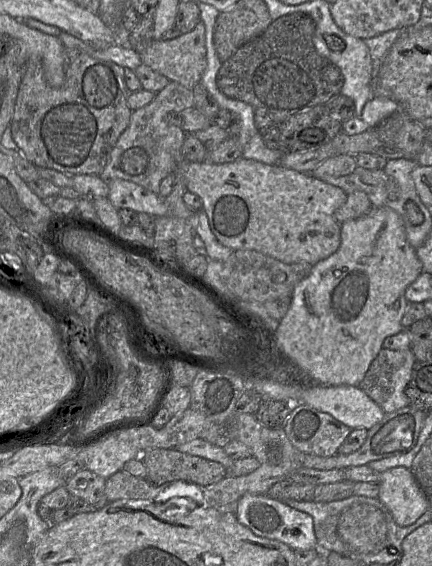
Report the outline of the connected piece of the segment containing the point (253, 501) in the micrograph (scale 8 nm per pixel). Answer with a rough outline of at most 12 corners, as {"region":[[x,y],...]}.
{"region":[[245,494],[235,516],[292,550],[317,548],[313,518],[266,494]]}

